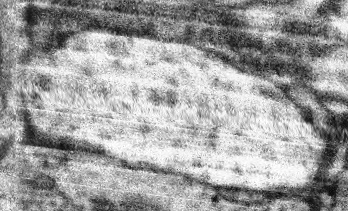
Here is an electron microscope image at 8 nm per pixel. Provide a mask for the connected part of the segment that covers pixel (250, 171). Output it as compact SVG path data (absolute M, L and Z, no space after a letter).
M93 25L77 33L77 35L69 35L69 43L67 43L67 37L65 37L65 41L59 41L51 49L34 48L33 57L29 57L29 61L25 65L23 91L25 91L25 99L27 99L27 113L29 113L31 125L35 127L35 129L32 127L34 135L37 131L41 131L45 135L59 135L63 139L81 141L81 143L87 143L91 149L107 153L111 157L117 157L117 159L121 159L129 165L149 163L149 165L153 165L161 171L183 173L187 177L193 177L197 181L205 181L205 183L215 185L215 187L264 191L274 195L301 193L301 191L313 189L313 185L317 185L319 181L325 179L325 175L319 175L319 173L325 173L325 168L329 163L325 157L329 157L329 153L331 153L331 143L325 137L325 131L309 119L309 111L303 109L299 103L295 103L289 97L285 85L277 81L271 81L271 79L257 77L253 73L247 73L225 57L215 55L207 49L201 49L195 43L189 43L189 40L163 39L163 37L151 32L128 32Z

